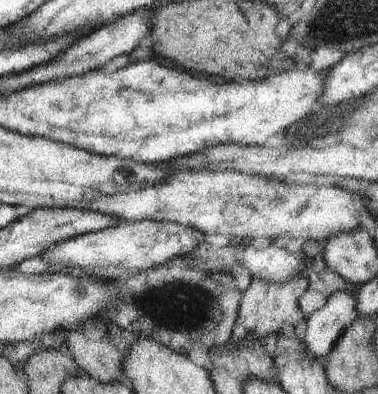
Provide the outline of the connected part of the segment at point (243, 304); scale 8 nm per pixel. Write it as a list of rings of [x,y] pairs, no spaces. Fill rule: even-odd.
[[[301,272],[285,283],[265,283],[261,279],[251,278],[241,295],[238,317],[232,331],[233,341],[239,343],[247,337],[255,337],[265,343],[267,335],[292,331],[299,321],[305,319],[299,309],[299,298],[305,293],[305,289],[308,289],[308,281]]]

